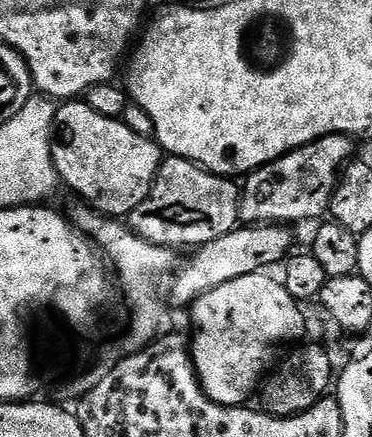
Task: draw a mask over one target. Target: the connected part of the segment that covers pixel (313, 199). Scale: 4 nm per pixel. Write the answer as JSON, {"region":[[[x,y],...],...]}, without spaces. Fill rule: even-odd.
{"region":[[[326,135],[297,147],[273,163],[265,163],[245,176],[240,187],[238,200],[238,218],[247,227],[265,227],[267,225],[294,225],[290,223],[306,223],[309,219],[321,220],[330,210],[330,199],[334,196],[334,188],[338,185],[340,172],[347,163],[355,158],[355,140],[348,135]]]}

